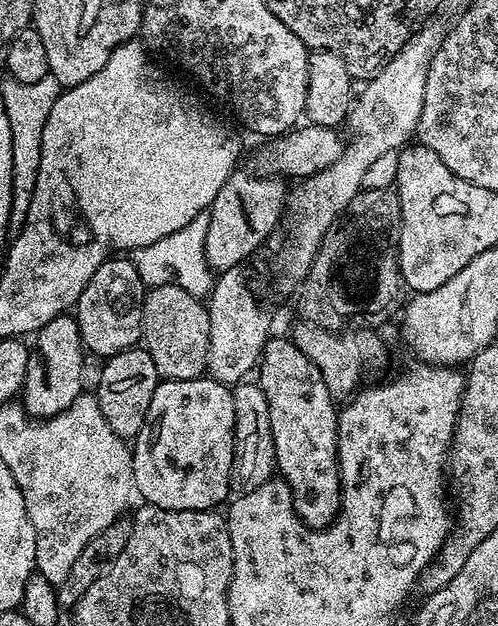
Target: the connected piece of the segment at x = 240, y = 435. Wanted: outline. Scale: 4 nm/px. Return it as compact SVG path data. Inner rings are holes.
M242 382L232 389L235 402L235 430L229 486L237 494L251 494L251 490L259 490L263 482L274 479L277 462L275 442L271 438L271 410L267 410L267 394L263 394L260 383L249 383Z

